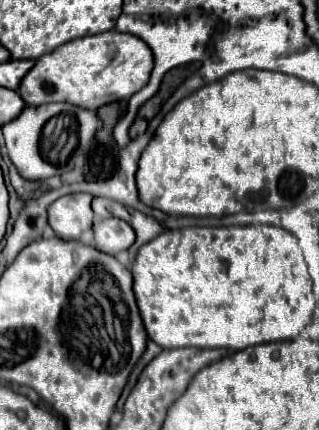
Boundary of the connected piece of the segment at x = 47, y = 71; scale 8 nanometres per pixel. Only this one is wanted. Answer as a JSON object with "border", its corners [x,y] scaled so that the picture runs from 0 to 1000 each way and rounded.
{"border":[[[367,70],[223,93],[154,126],[116,135],[110,153],[66,186],[60,223],[85,247],[122,247],[147,237],[216,237],[266,256],[304,256],[323,242],[417,223],[467,191],[480,163],[480,126],[467,107],[417,84]]]}

